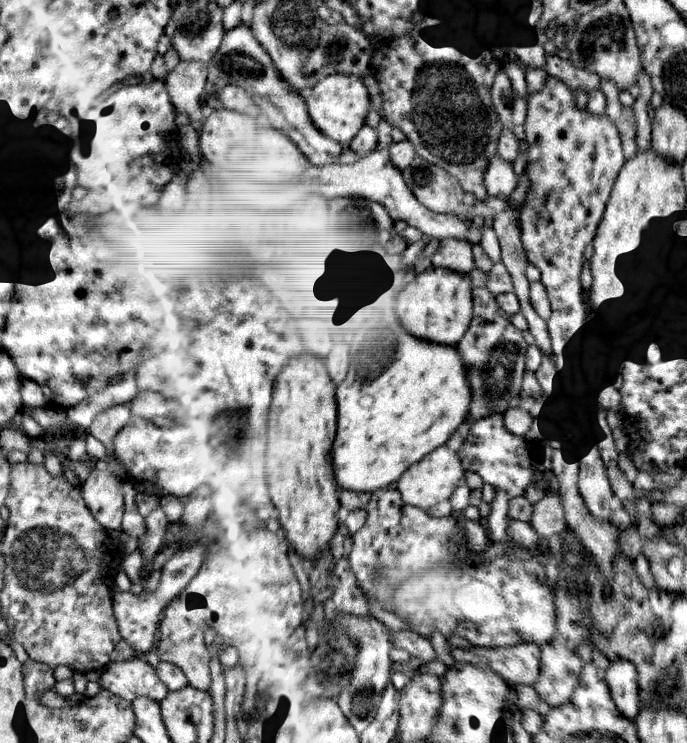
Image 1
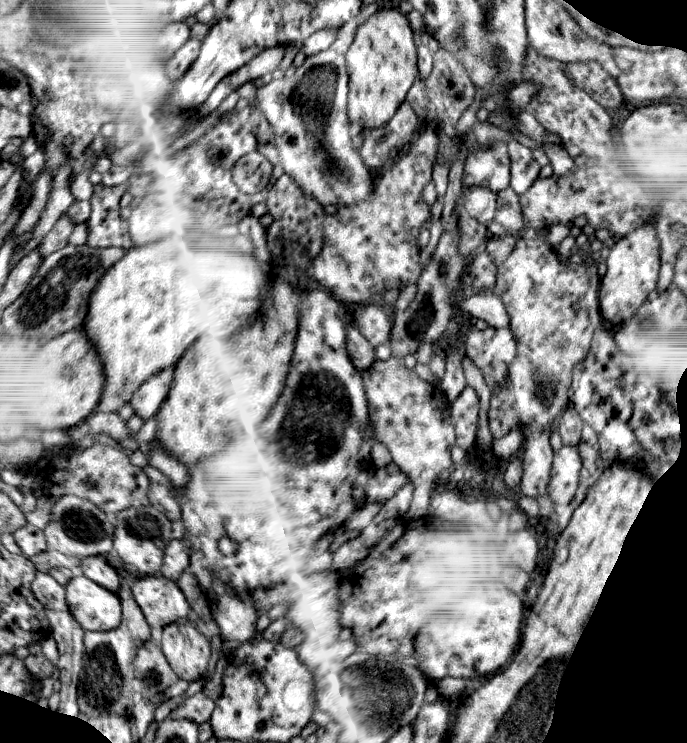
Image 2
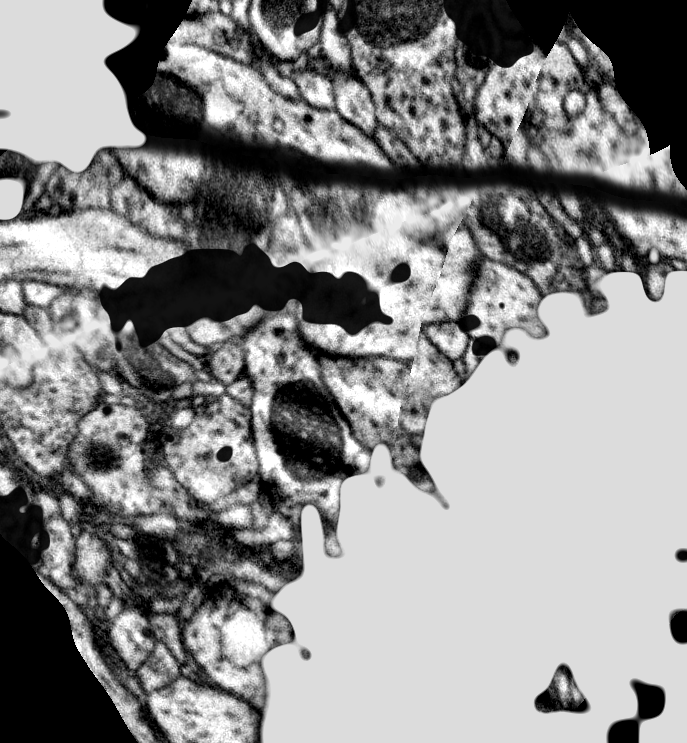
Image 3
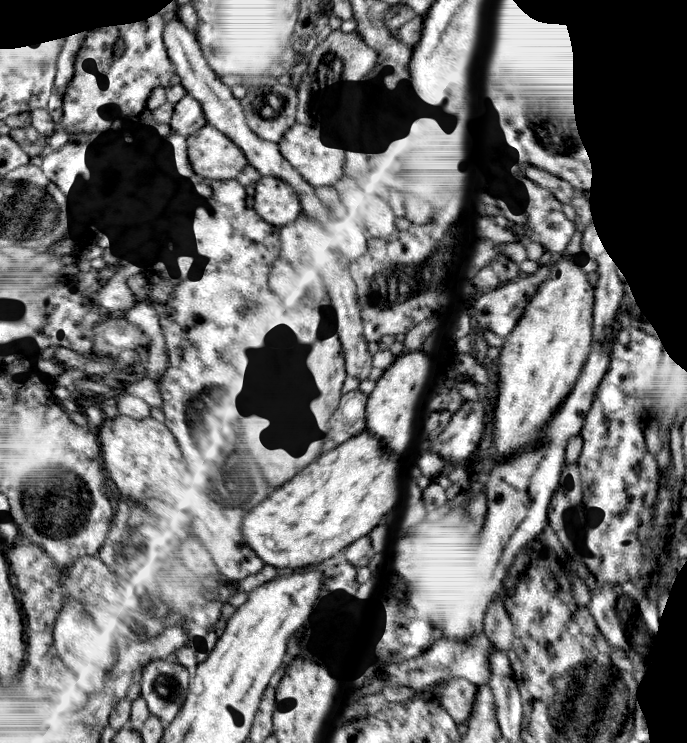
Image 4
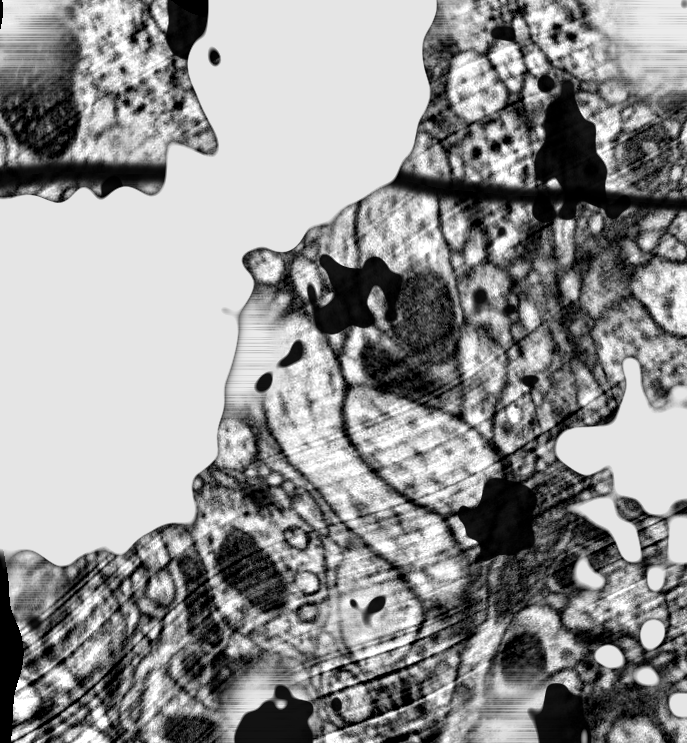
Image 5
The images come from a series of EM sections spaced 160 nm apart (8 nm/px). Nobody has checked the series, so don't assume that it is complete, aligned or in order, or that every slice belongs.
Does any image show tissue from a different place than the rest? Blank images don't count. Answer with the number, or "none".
none

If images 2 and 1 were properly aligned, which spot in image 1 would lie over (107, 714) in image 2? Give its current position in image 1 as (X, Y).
(273, 12)

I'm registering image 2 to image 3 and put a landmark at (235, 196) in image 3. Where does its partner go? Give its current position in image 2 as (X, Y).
(315, 159)

